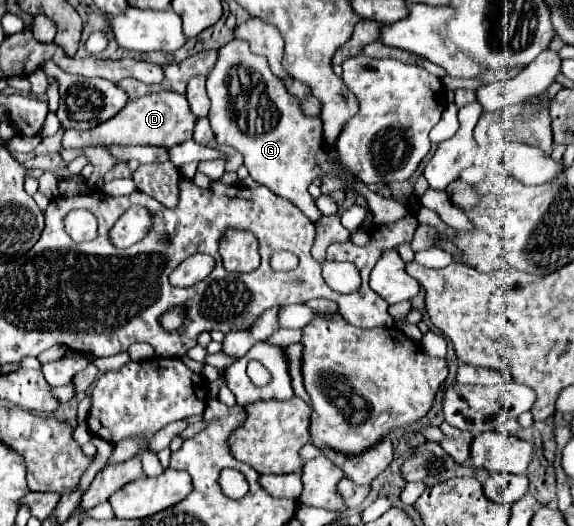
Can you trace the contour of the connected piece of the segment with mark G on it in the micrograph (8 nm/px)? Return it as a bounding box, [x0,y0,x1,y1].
[206,39,332,219]

